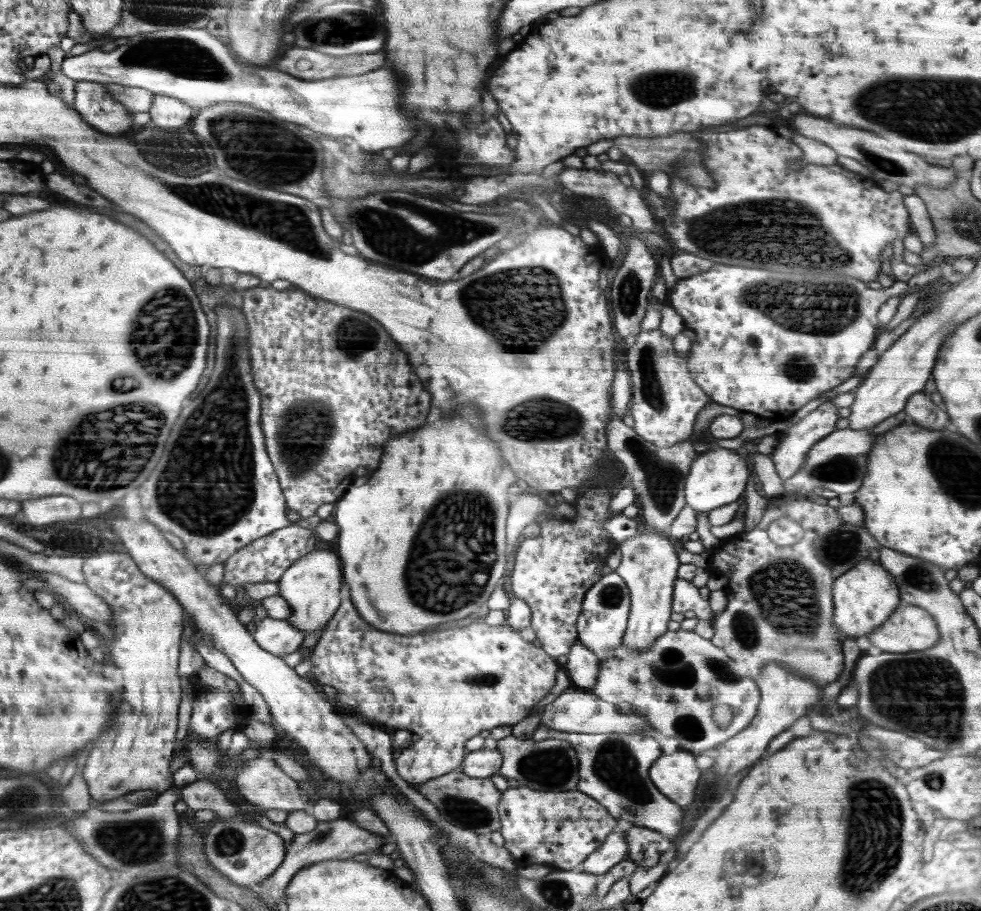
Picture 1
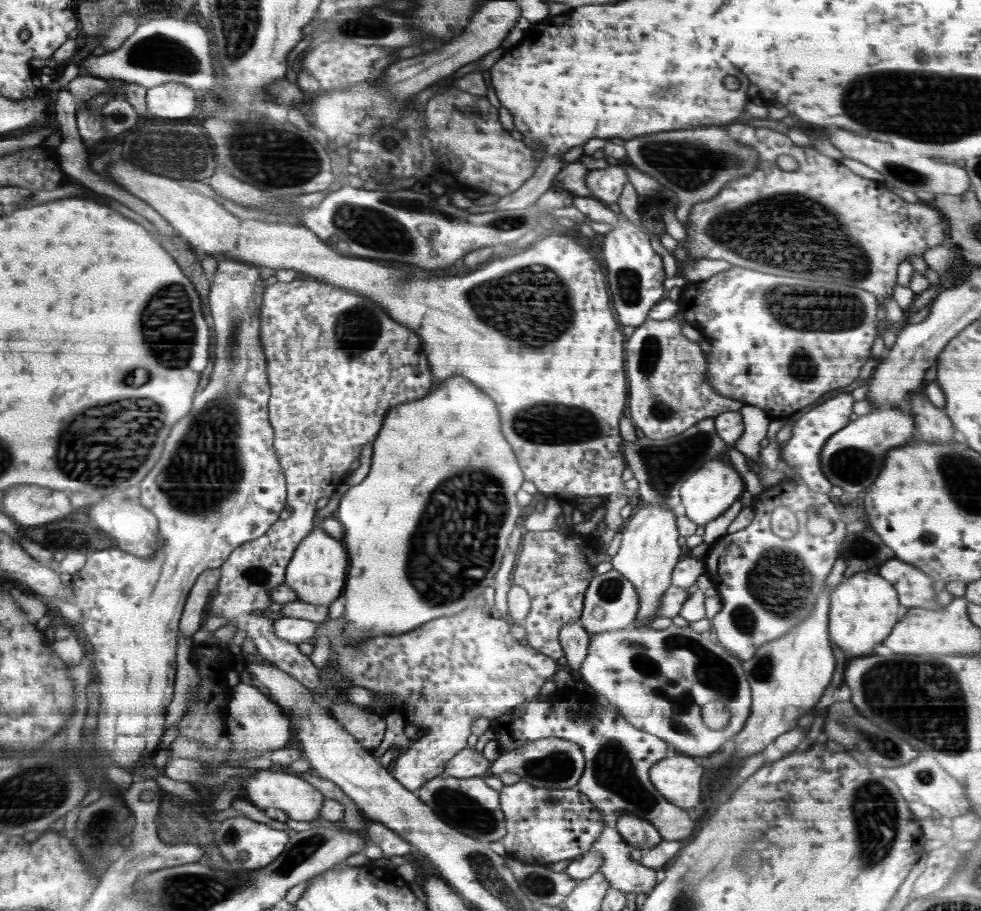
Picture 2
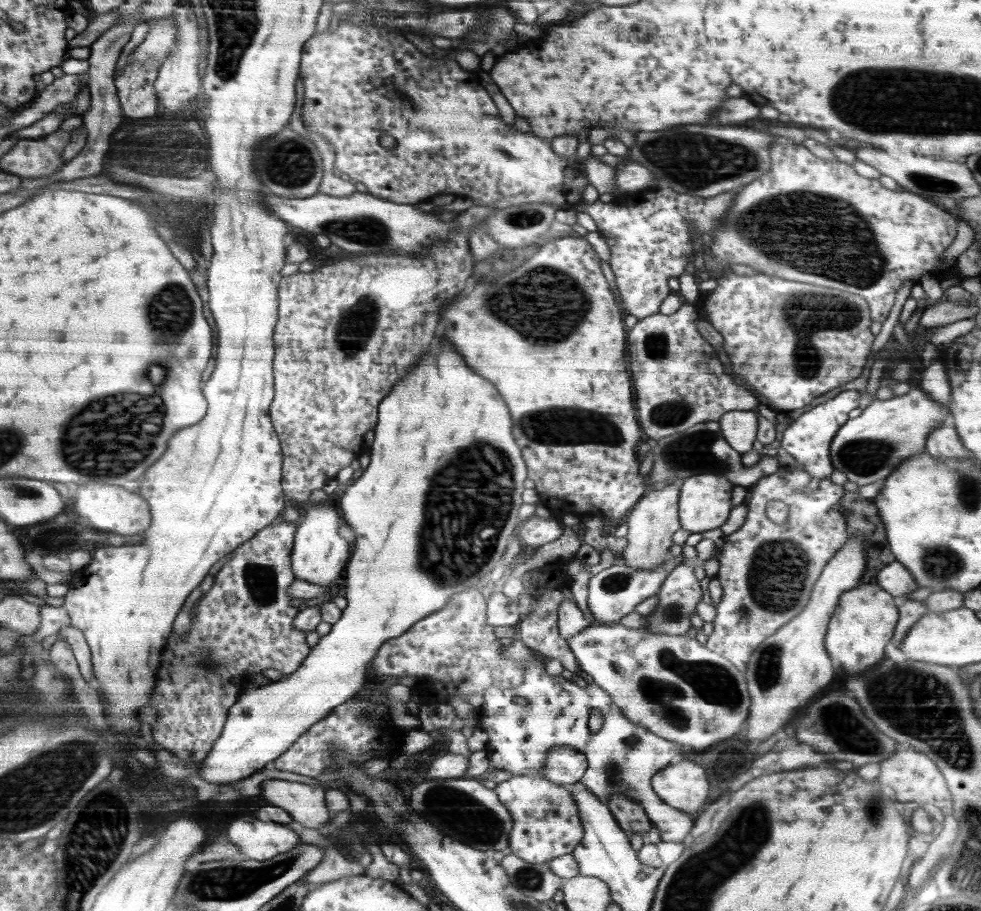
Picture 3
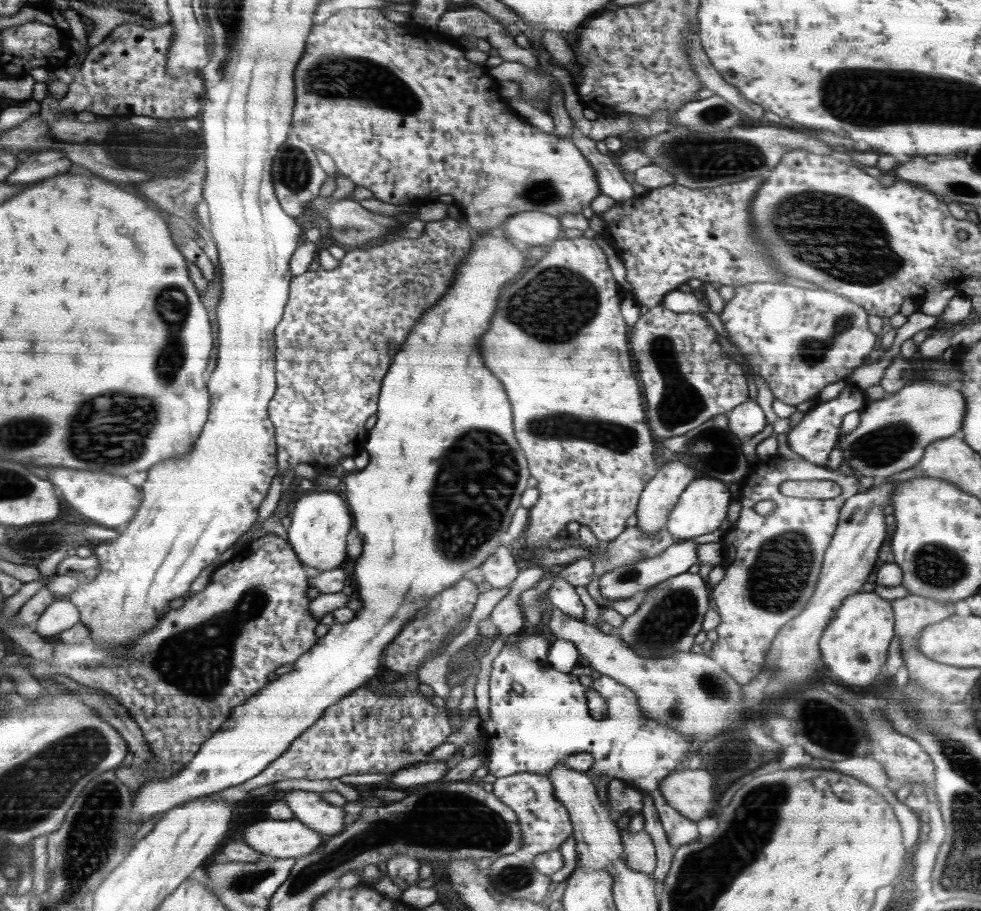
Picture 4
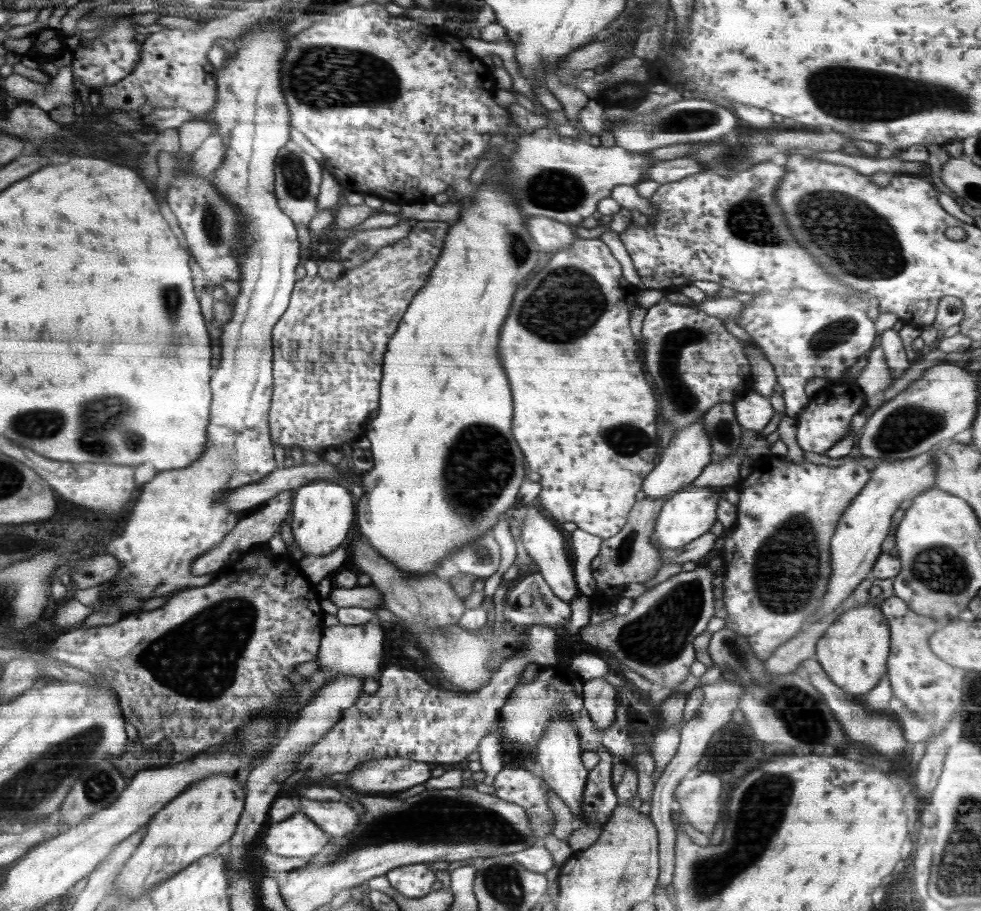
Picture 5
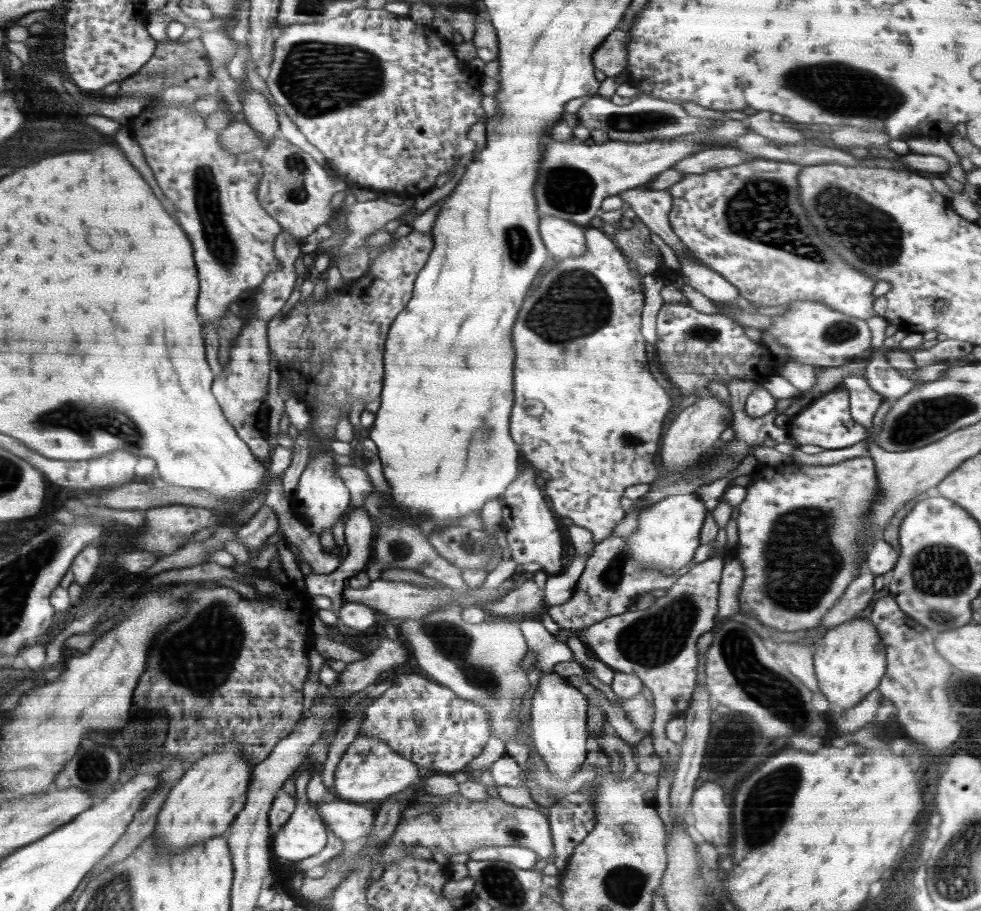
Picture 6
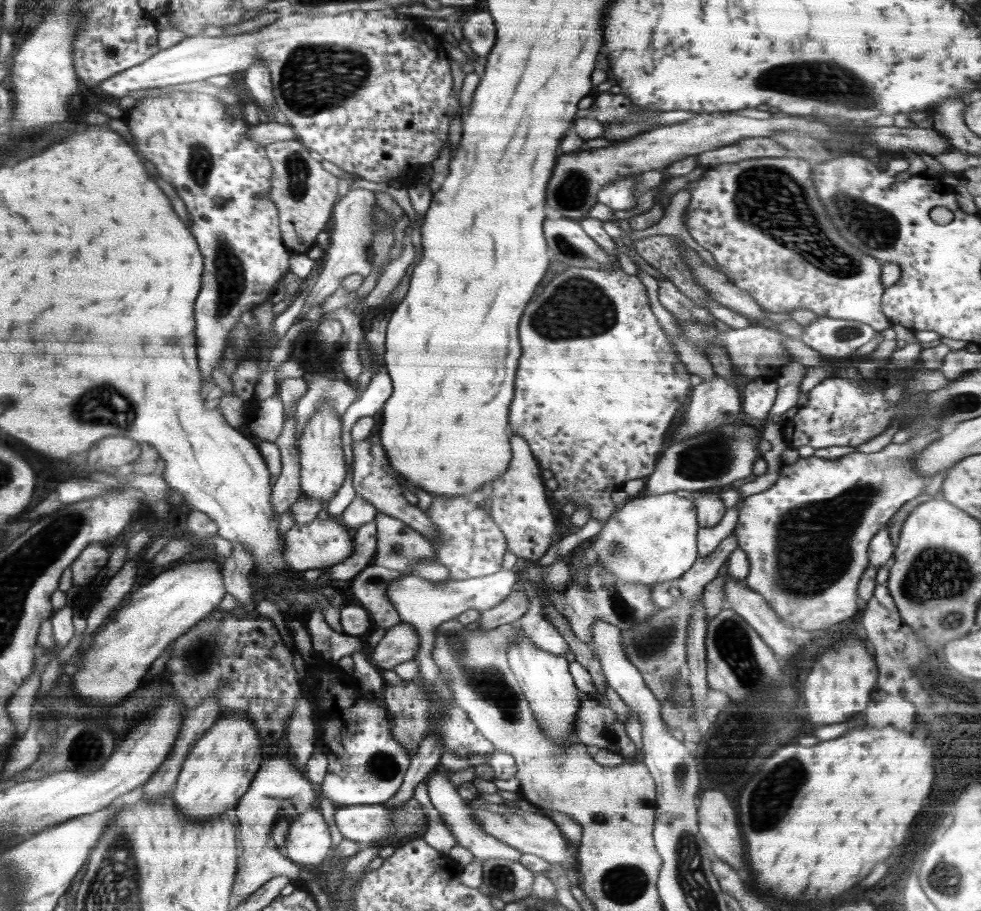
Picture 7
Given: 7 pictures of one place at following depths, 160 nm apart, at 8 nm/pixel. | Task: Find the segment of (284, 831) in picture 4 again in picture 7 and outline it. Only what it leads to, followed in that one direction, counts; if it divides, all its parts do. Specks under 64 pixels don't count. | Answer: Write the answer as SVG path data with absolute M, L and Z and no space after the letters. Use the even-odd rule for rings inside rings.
M300 694L296 707L287 726L286 738L290 743L290 752L295 754L297 764L305 772L310 756L314 754L314 746L318 733L314 730L313 712L306 696ZM308 810L291 822L282 850L291 862L320 864L330 852L330 832L318 810Z

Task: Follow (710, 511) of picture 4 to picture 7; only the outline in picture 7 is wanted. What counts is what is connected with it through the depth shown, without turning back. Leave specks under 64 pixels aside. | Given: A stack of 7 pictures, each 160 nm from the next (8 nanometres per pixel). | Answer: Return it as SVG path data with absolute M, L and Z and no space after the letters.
M674 492L646 498L630 497L604 524L588 545L588 562L600 561L622 584L656 584L676 580L691 569L696 560L698 523L693 500Z

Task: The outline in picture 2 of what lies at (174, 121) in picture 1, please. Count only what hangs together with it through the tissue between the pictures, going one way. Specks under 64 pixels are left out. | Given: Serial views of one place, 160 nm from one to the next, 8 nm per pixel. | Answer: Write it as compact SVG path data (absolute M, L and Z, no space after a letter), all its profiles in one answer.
M167 82L147 89L147 114L158 118L188 118L194 114L200 97L189 86Z

